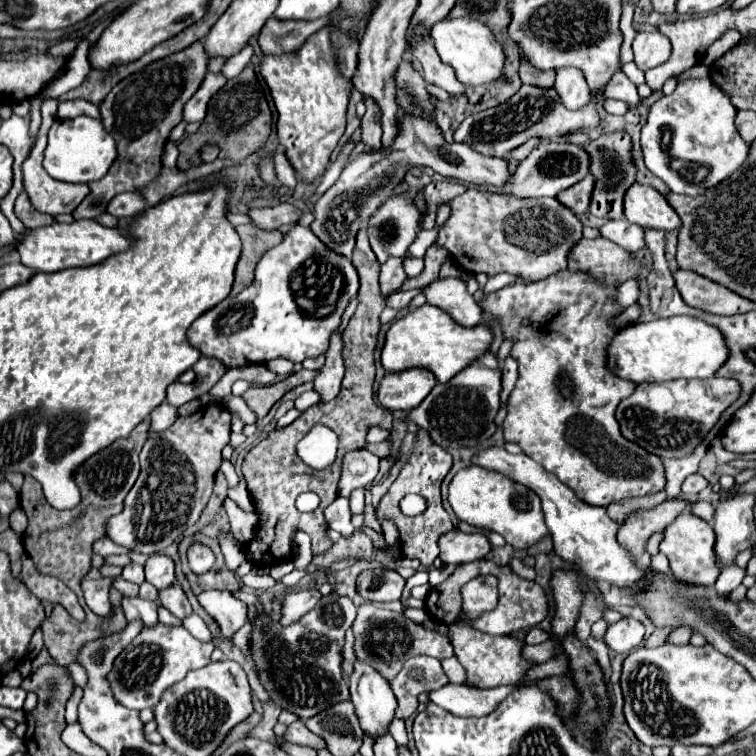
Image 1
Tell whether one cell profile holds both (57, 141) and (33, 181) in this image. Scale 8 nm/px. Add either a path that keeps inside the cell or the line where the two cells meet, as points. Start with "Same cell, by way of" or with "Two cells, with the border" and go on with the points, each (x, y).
Two cells, with the border (57, 118), (57, 121), (52, 125), (48, 133), (48, 142), (43, 162), (44, 169), (46, 169), (50, 177), (58, 181), (89, 184)

